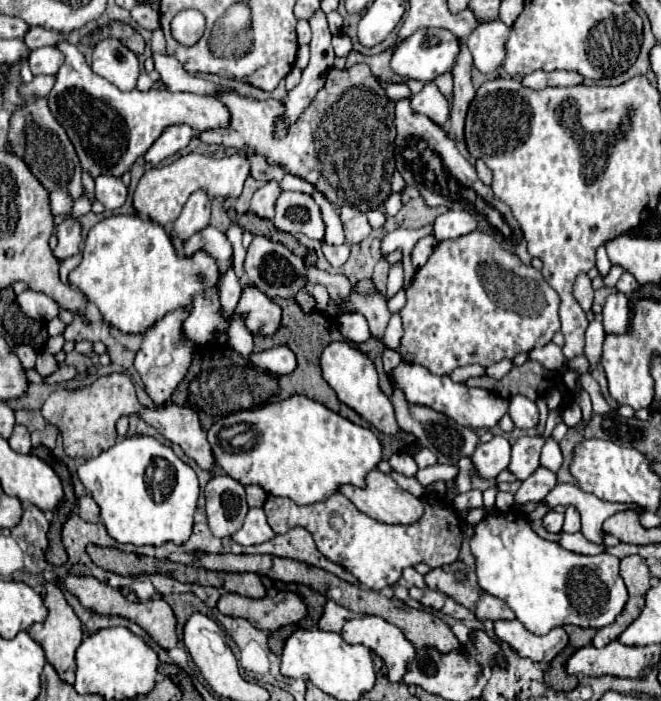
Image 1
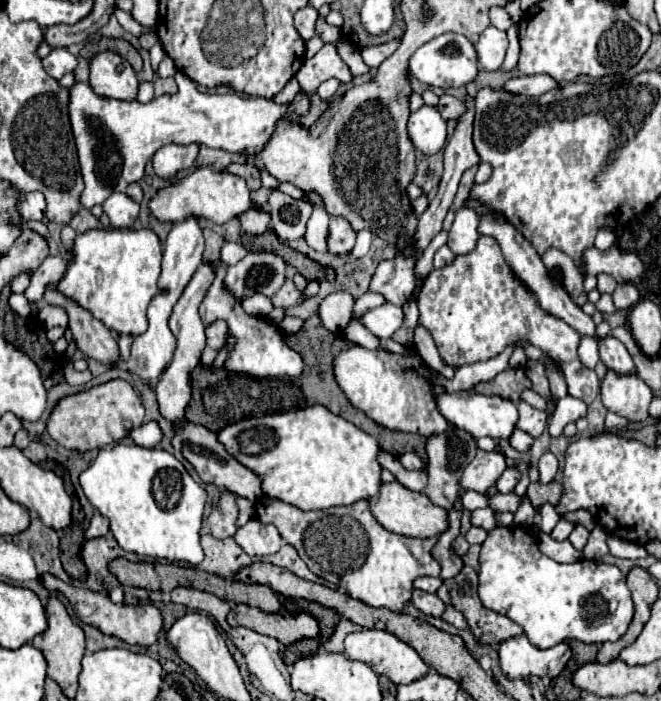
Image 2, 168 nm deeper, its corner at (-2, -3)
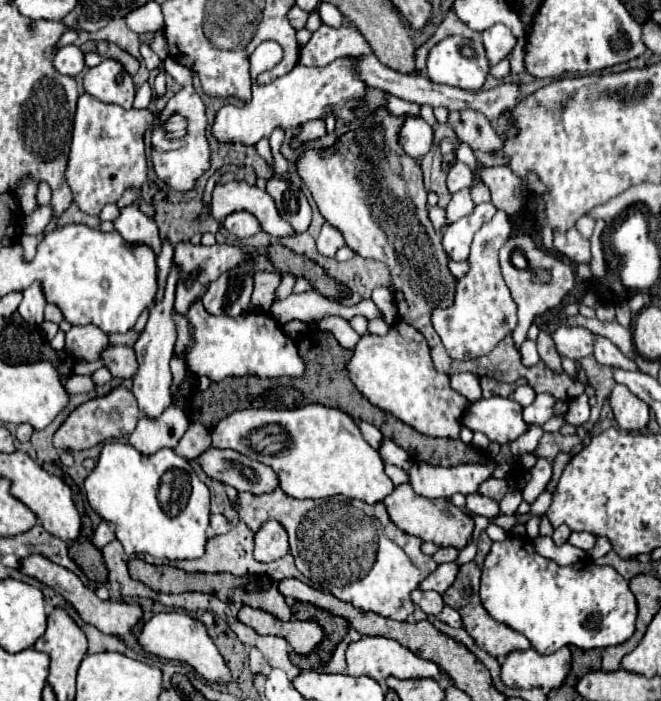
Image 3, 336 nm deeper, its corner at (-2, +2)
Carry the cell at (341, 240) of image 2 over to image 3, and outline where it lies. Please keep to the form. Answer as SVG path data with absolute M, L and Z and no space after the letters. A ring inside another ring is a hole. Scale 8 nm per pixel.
M325 223L325 225L321 227L319 237L317 237L317 249L319 249L319 253L325 255L325 257L333 257L335 251L337 251L339 247L343 247L343 245L345 245L343 235L341 235L333 225Z

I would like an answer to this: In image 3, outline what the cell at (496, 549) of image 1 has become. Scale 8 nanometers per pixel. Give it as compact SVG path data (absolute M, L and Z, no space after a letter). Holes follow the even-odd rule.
M509 535L505 541L493 543L483 565L481 603L495 621L523 633L539 655L551 655L565 645L575 645L579 649L605 649L621 645L635 633L635 595L629 591L629 583L613 567L595 565L591 559L559 567L555 561L541 557L535 549L531 555L527 537Z

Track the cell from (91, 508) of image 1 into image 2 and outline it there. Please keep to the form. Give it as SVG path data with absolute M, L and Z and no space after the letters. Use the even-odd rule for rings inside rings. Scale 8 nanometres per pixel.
M95 512L89 522L89 528L85 530L85 538L97 538L97 536L105 536L105 534L109 534L109 522L99 512Z

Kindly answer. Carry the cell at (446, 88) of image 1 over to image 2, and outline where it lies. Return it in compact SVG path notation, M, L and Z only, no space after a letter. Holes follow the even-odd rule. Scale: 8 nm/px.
M443 94L437 108L445 120L457 120L463 114L463 102L451 94Z

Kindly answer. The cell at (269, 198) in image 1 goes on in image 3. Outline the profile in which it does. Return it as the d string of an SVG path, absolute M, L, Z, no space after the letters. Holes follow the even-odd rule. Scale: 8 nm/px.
M237 211L237 213L227 215L227 217L223 219L223 227L225 227L231 235L235 235L235 237L239 237L239 239L243 239L243 237L253 237L253 235L257 235L257 233L261 231L259 221L257 221L251 213L247 213L247 211Z

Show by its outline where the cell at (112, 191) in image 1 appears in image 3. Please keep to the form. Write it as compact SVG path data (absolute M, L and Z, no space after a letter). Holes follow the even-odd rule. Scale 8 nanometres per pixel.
M135 205L121 209L121 215L117 217L115 227L127 243L131 243L131 245L143 243L143 245L151 247L155 255L161 253L161 235L159 235L157 223L151 221L149 217L145 217Z

